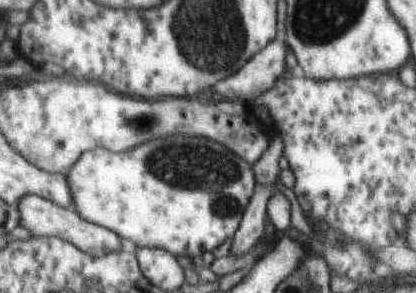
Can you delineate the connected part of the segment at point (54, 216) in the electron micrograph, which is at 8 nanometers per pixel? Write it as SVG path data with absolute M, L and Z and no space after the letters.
M26 195L17 204L20 226L24 226L32 237L56 237L71 242L82 252L93 257L120 251L119 236L107 228L82 220L74 208L61 207L38 195Z

